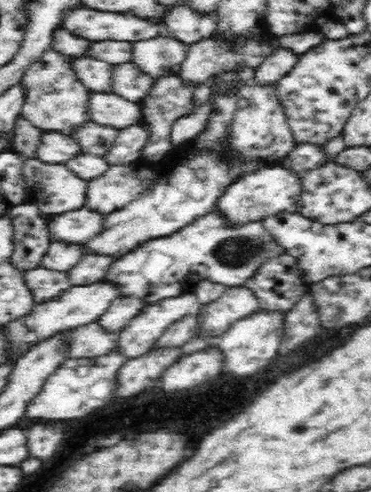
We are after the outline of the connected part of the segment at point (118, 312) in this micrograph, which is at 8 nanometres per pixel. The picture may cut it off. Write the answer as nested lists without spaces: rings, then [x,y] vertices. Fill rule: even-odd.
[[[122,295],[111,302],[107,311],[100,316],[98,323],[108,331],[120,332],[146,308],[146,305],[146,299],[142,297]]]

